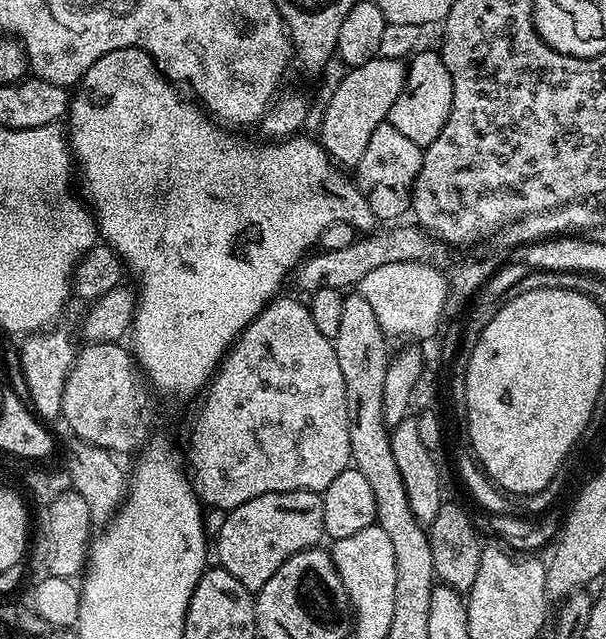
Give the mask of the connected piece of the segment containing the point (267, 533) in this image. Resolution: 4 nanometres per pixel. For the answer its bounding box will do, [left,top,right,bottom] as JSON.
[213,489,324,595]

